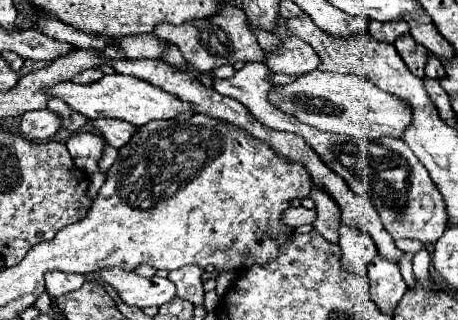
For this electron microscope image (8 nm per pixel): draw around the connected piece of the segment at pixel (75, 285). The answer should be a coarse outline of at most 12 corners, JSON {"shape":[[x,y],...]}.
{"shape":[[51,271],[45,275],[47,295],[57,299],[85,283],[83,275]]}

